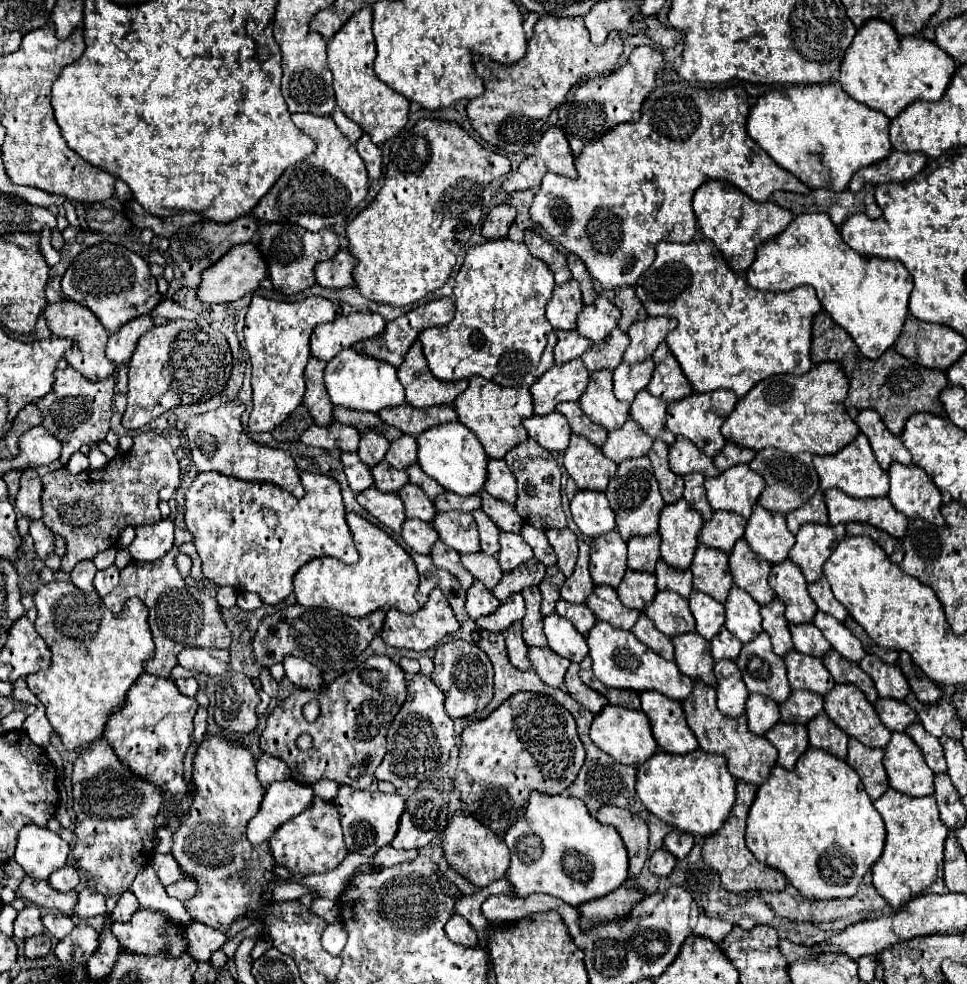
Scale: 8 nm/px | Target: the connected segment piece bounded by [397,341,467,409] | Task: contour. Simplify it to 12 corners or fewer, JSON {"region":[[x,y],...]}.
{"region":[[411,345],[397,375],[407,403],[421,409],[451,405],[467,381],[435,379]]}

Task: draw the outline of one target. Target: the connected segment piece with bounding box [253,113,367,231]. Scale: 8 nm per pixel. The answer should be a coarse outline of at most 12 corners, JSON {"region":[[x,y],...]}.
{"region":[[329,115],[253,213],[321,231],[367,195],[367,169]]}

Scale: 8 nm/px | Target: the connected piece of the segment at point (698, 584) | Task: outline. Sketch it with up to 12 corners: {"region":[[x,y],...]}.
{"region":[[699,545],[693,587],[725,603],[733,587],[727,553]]}

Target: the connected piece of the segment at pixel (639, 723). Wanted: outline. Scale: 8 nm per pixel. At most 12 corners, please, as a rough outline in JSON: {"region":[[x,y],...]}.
{"region":[[607,705],[593,743],[623,765],[657,753],[643,711]]}

